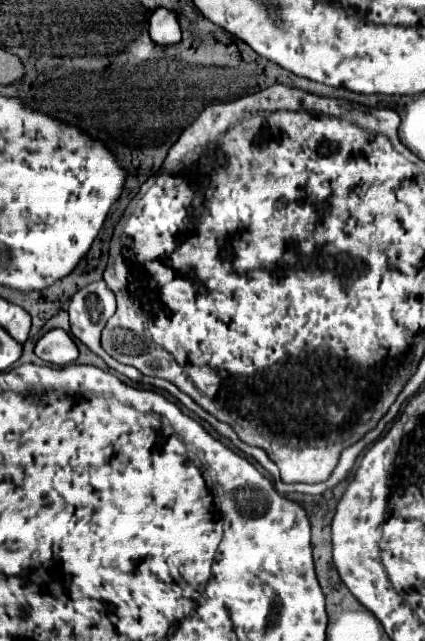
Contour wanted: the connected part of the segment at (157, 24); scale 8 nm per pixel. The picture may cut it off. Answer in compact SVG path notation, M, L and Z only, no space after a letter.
M156 8L150 16L150 38L156 44L176 44L180 42L178 14L168 8Z

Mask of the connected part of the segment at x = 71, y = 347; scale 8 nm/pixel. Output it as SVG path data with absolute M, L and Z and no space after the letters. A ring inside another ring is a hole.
M60 328L46 332L46 334L36 342L34 352L36 352L36 356L42 358L44 362L50 362L50 364L56 364L56 366L72 364L72 362L78 358L78 348L76 348L76 344L74 344L72 338L70 338L64 330L60 330Z

